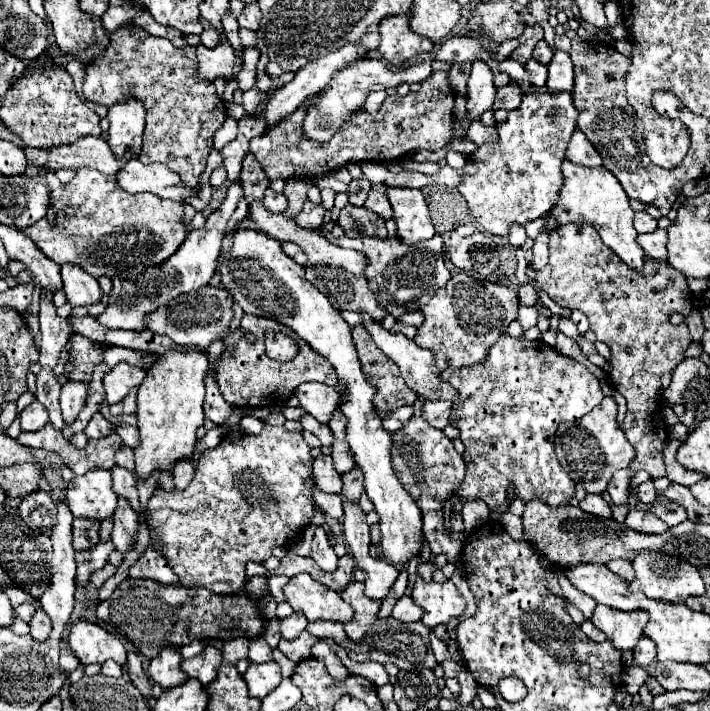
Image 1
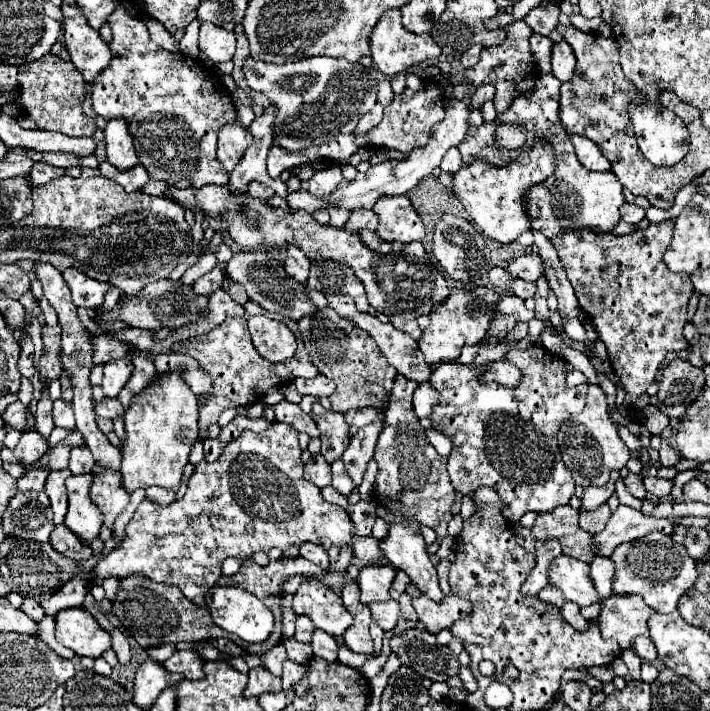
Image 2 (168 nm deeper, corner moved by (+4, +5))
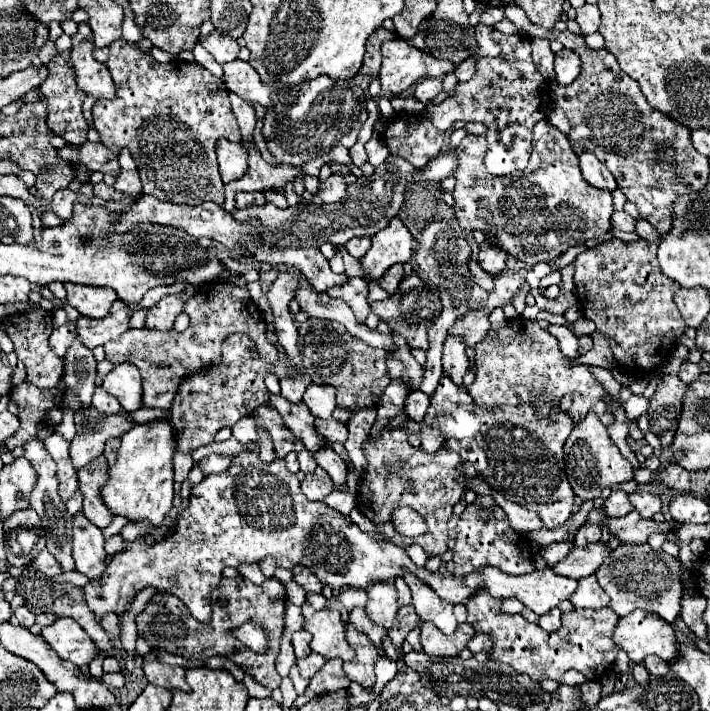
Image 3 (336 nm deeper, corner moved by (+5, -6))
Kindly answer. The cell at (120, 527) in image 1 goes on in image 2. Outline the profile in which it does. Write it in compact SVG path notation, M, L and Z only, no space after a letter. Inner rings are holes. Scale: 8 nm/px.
M94 468L92 474L92 500L104 512L104 526L112 528L116 516L128 506L130 492L126 492L126 488L122 486L118 472L100 472L98 468Z

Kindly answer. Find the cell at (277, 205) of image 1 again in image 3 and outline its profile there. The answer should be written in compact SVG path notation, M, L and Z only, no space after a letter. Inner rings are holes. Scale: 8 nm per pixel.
M235 193L235 201L237 201L237 209L245 209L245 207L251 207L251 205L263 205L265 203L265 197L263 193Z

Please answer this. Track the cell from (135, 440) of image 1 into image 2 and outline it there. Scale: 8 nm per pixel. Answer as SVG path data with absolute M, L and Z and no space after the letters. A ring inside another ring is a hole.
M106 398L106 402L96 404L96 414L102 416L102 418L110 418L110 420L114 420L114 418L118 418L118 416L124 414L124 408L122 408L122 404L116 402L114 398L112 398L112 400Z

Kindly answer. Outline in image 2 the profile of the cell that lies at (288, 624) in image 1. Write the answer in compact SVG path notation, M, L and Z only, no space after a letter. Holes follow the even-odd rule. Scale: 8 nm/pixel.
M300 614L298 620L296 620L296 634L294 634L294 638L296 638L298 642L310 642L312 632L314 632L312 622L308 620L308 616L302 616L302 614Z

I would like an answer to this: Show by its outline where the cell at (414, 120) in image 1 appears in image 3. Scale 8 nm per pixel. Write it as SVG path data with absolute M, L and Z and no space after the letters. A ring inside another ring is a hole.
M401 115L385 131L391 155L403 157L413 167L423 169L445 147L447 135L437 131L425 115Z

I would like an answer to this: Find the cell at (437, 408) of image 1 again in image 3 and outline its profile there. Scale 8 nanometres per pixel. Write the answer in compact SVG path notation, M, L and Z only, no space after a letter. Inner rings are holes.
M411 391L405 399L407 417L413 421L423 421L427 407L429 407L429 397L423 391Z

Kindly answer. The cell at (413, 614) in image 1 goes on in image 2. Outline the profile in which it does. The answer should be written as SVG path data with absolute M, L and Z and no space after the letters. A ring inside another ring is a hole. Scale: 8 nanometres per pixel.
M396 600L388 602L374 602L370 604L374 620L380 624L382 630L394 630L398 618L400 618L400 604Z

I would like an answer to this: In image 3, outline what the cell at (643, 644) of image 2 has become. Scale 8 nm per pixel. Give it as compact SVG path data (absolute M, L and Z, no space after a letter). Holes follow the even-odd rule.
M649 655L647 659L645 659L645 667L653 673L653 675L657 675L657 677L665 677L671 669L669 669L669 663L667 661L663 661L663 659L659 659L659 657L655 657L655 655Z

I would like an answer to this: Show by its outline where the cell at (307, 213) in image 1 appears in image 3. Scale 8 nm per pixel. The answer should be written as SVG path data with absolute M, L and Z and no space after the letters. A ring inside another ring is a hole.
M333 173L325 181L321 181L319 197L323 199L323 203L335 203L345 195L345 189L347 189L345 177L341 173Z

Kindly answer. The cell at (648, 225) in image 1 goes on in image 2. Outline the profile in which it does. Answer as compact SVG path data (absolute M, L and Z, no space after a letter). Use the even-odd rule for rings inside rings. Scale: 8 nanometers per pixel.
M624 202L624 204L622 204L622 208L620 208L620 216L622 216L622 220L624 220L624 222L638 224L638 222L646 216L646 210L638 208L636 204L628 204L628 202Z

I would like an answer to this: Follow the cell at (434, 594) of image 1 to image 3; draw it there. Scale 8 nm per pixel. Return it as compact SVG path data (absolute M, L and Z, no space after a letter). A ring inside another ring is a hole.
M421 623L421 645L427 655L457 657L473 637L475 629L469 623L459 625L455 635L443 635L437 627L431 627L431 623Z

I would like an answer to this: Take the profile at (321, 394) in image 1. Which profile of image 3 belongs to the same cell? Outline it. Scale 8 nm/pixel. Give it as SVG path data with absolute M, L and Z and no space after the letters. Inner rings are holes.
M311 383L303 395L305 405L309 407L309 411L315 417L331 417L331 413L335 411L337 403L335 403L335 387L331 385L315 385Z

